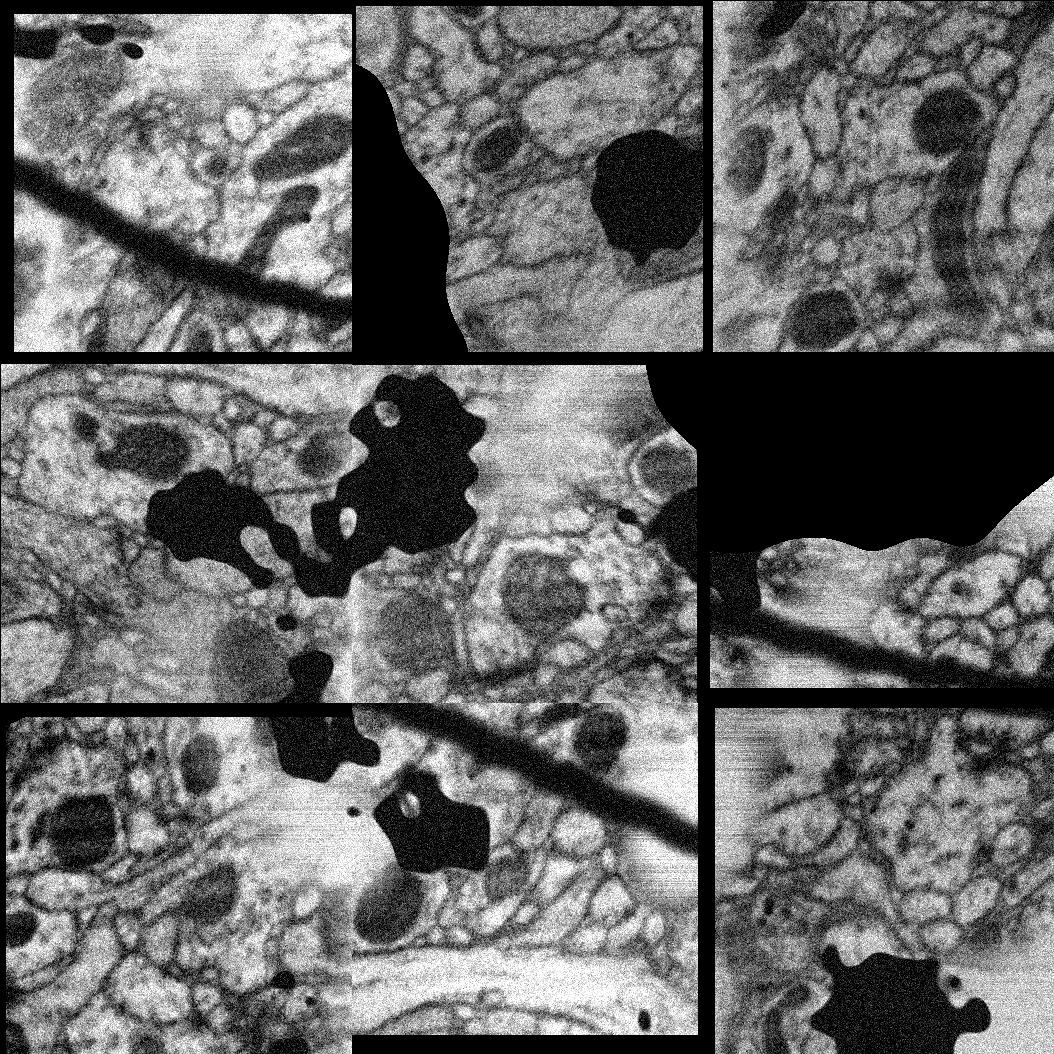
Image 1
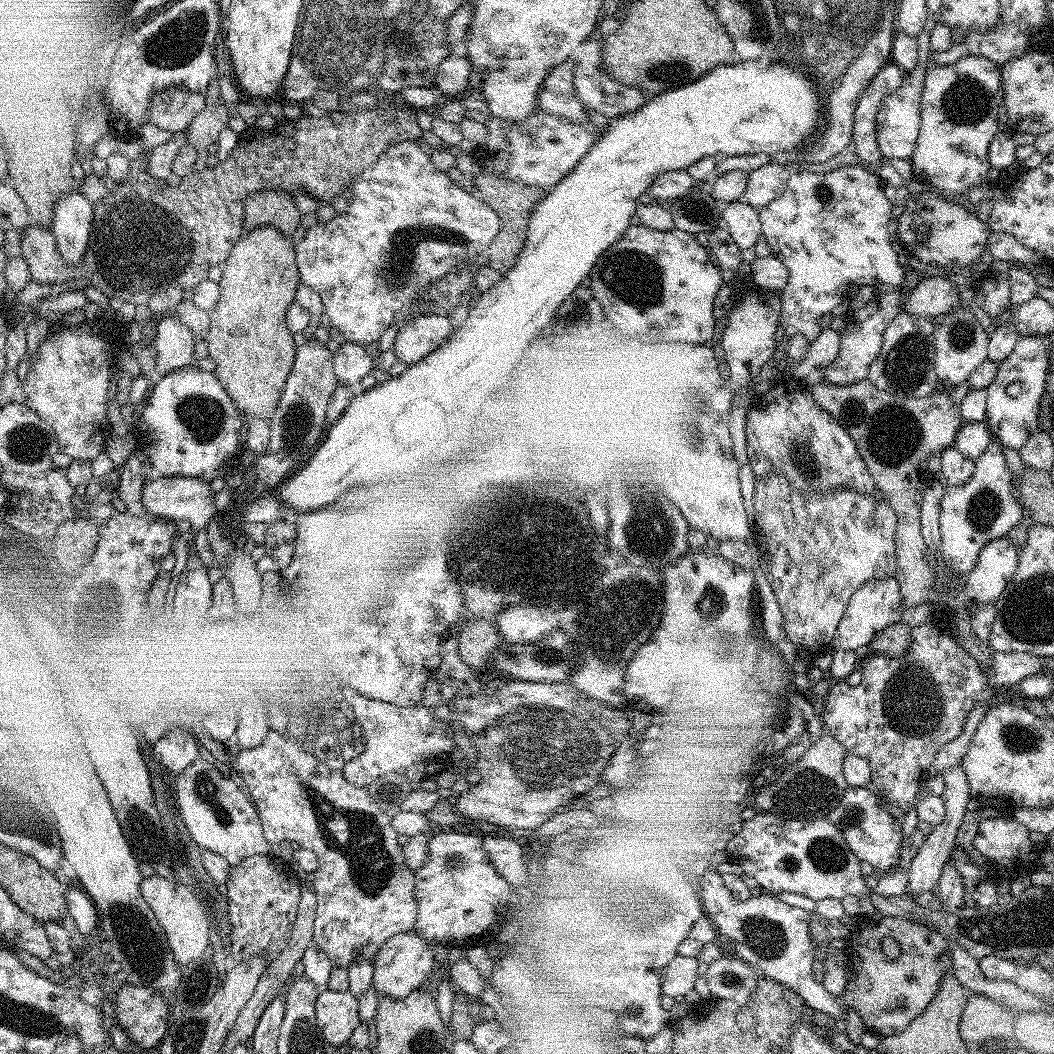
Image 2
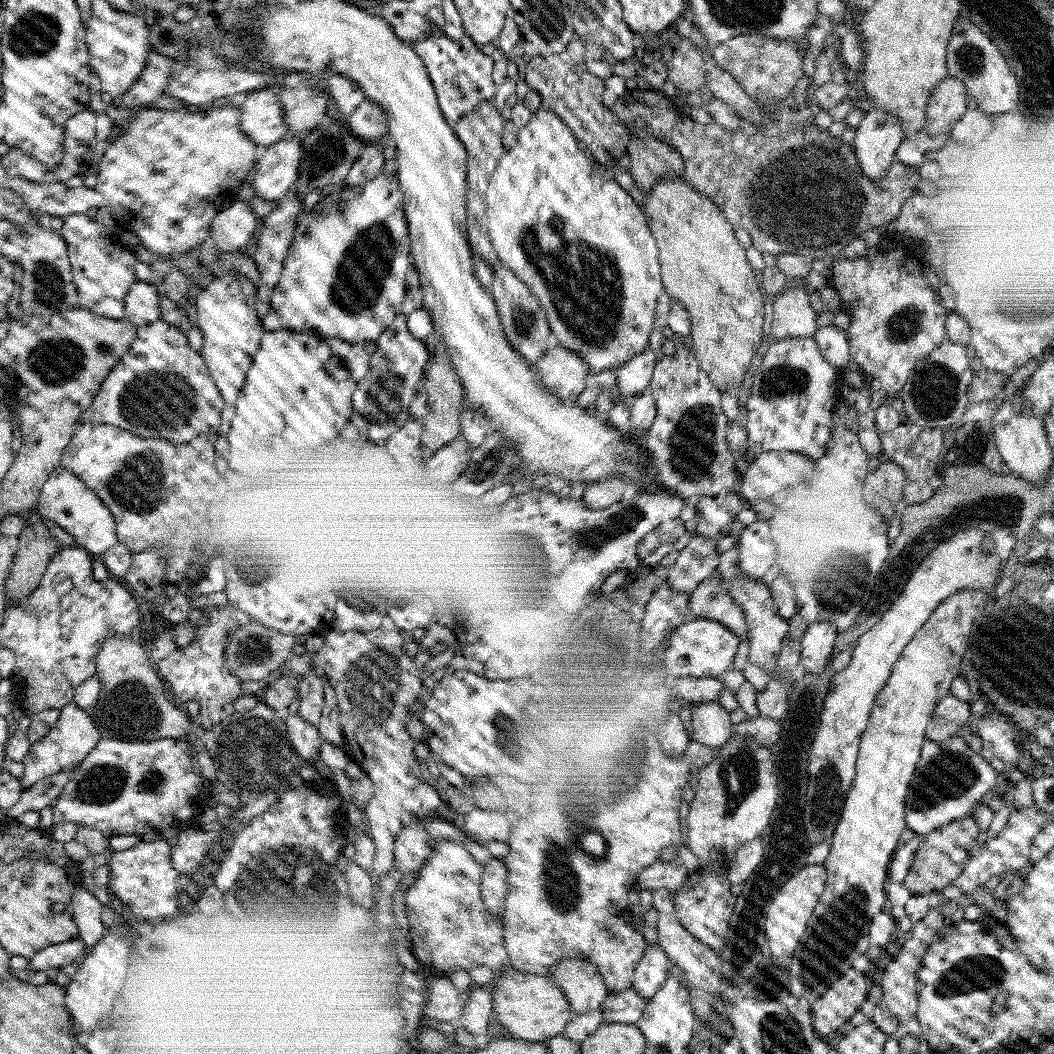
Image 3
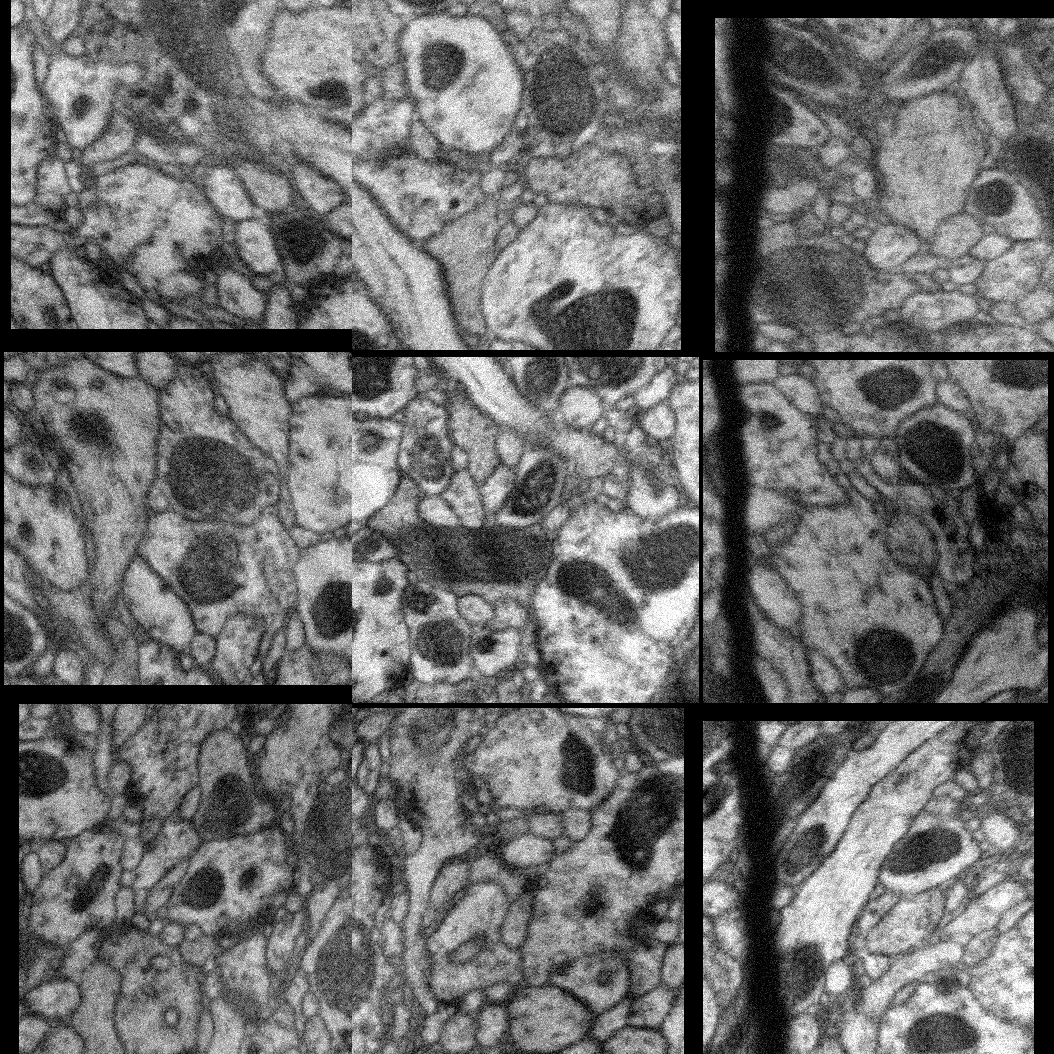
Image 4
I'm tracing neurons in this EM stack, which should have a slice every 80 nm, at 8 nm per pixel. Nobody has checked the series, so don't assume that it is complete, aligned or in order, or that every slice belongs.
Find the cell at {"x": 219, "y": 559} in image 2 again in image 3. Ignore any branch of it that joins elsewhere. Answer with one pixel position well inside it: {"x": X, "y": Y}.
{"x": 694, "y": 563}

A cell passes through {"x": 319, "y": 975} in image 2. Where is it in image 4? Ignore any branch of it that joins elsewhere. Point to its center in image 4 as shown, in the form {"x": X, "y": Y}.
{"x": 676, "y": 962}

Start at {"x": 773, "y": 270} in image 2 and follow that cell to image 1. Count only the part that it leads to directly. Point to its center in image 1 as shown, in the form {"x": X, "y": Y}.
{"x": 1014, "y": 842}

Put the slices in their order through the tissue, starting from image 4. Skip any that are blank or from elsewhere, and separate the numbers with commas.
4, 3, 1, 2

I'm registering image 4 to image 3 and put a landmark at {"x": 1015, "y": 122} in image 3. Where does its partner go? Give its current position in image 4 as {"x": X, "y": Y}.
{"x": 1038, "y": 245}

